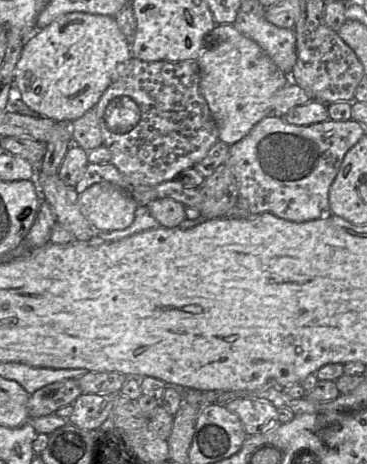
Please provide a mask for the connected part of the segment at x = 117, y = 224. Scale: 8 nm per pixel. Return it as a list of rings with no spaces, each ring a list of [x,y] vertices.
[[[100,182],[78,194],[79,207],[96,231],[128,228],[138,207],[132,196],[109,182]]]

